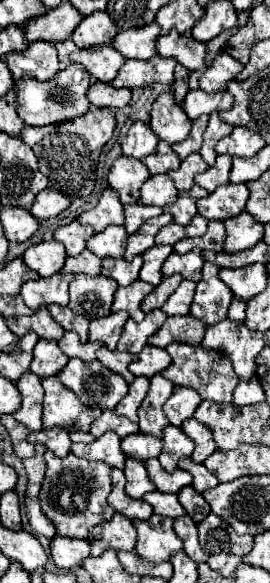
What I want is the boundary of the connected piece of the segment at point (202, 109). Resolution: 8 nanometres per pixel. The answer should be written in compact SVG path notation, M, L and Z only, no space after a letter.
M196 89L196 91L188 91L182 107L190 119L198 119L200 115L210 115L212 111L230 109L232 107L232 95L228 91L208 95L202 89Z

